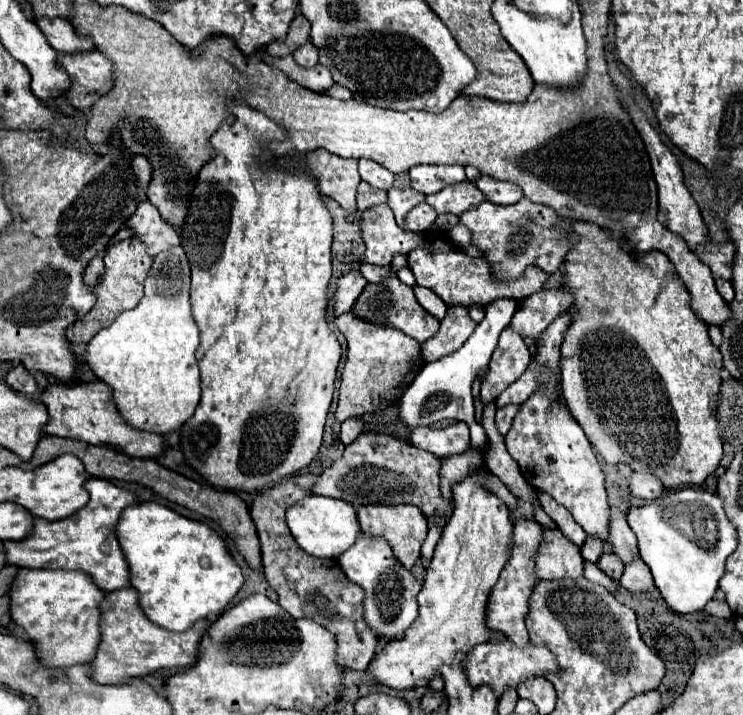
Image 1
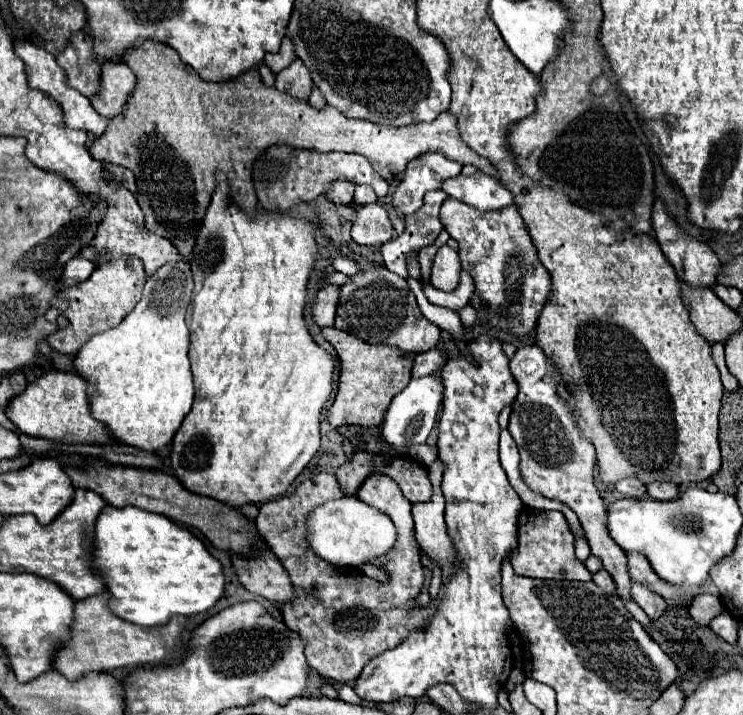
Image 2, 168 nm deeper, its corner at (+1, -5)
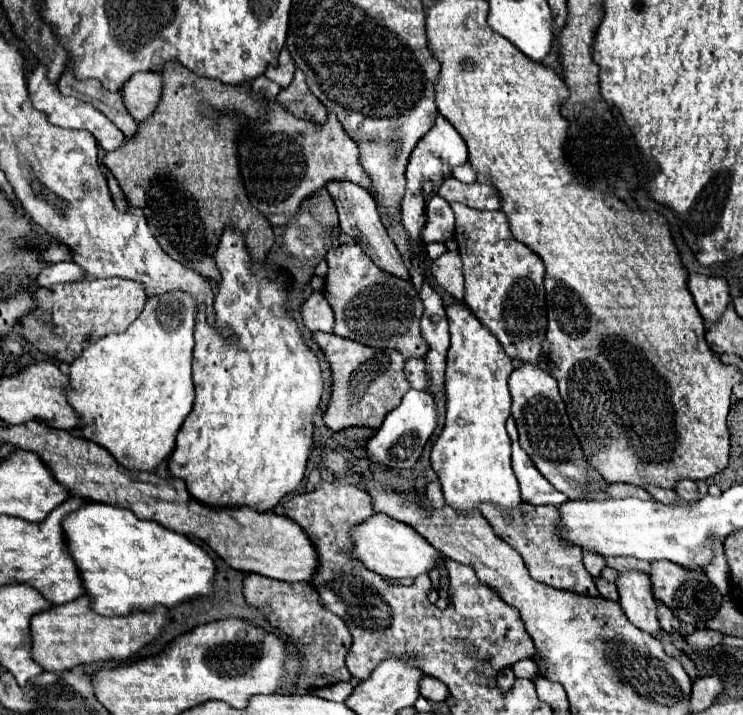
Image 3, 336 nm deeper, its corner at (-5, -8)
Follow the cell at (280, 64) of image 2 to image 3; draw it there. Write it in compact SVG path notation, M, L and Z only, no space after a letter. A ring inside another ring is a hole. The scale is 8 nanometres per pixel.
M287 47L281 51L279 55L279 65L277 67L267 67L265 77L279 83L281 87L287 87L293 81L293 73L295 73L295 63L287 51Z

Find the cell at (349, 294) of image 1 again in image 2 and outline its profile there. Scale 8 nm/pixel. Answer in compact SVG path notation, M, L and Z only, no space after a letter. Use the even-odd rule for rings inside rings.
M325 286L317 292L311 304L311 316L319 328L333 326L335 320L335 308L339 298L339 286Z

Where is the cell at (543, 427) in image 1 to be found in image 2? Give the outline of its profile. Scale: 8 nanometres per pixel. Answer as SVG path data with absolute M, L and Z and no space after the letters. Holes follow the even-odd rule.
M535 344L521 346L511 358L511 374L515 376L519 394L513 400L509 432L521 452L521 476L525 476L529 488L553 500L561 500L571 510L575 510L585 530L591 552L601 558L603 568L611 574L617 586L617 596L623 600L631 600L631 576L627 572L627 556L625 552L621 552L621 548L613 544L605 528L607 508L595 488L595 448L581 436L577 424L571 418L571 412L565 408L555 392L561 380L557 366L545 354L541 354L541 348L537 348Z

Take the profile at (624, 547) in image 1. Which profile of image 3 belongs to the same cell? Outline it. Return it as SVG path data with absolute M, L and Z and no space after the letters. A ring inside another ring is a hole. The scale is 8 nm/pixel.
M653 561L651 563L651 587L657 601L663 601L679 621L683 623L707 623L721 605L721 593L707 579L703 571L687 571L671 561Z

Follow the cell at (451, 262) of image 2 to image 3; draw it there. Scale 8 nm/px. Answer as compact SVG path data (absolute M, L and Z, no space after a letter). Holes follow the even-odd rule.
M458 250L447 251L431 263L431 275L435 283L445 289L455 301L463 301L465 287L463 287L463 269Z

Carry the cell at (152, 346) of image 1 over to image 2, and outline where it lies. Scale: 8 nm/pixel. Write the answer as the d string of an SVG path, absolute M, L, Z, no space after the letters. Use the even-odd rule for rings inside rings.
M185 260L165 264L147 278L135 310L113 328L95 334L75 356L75 370L87 380L91 414L115 440L145 452L171 444L193 404L189 370L189 330L185 312L193 292L193 276Z

